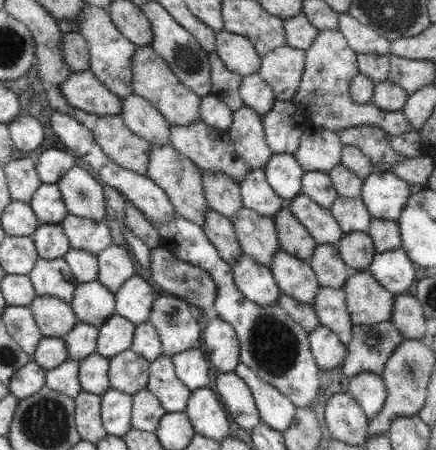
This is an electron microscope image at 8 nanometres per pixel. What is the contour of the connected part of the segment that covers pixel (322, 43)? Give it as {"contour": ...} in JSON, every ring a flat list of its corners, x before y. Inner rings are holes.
{"contour":[[321,30,310,49,306,50,306,67,299,92,292,100,301,115,311,123,340,133,347,128,370,125,380,128,388,136,400,136,412,132,412,125,402,110,382,111,380,107,358,104,353,101,351,85,359,74,358,53,350,47,349,40,339,30]]}

